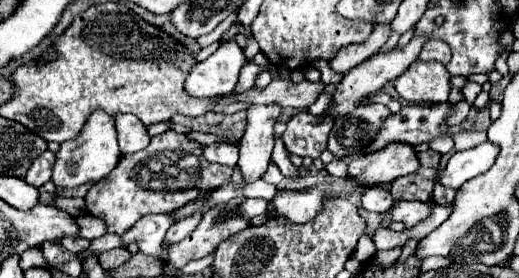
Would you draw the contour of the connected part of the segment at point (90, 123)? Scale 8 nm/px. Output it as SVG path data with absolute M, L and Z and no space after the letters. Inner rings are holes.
M101 110L93 112L93 116L89 116L89 120L85 122L85 128L81 130L81 136L63 142L55 156L57 156L57 160L55 160L53 176L51 176L51 182L55 186L77 188L89 180L97 182L97 180L105 178L117 166L117 162L121 158L113 116L107 112L101 112Z

